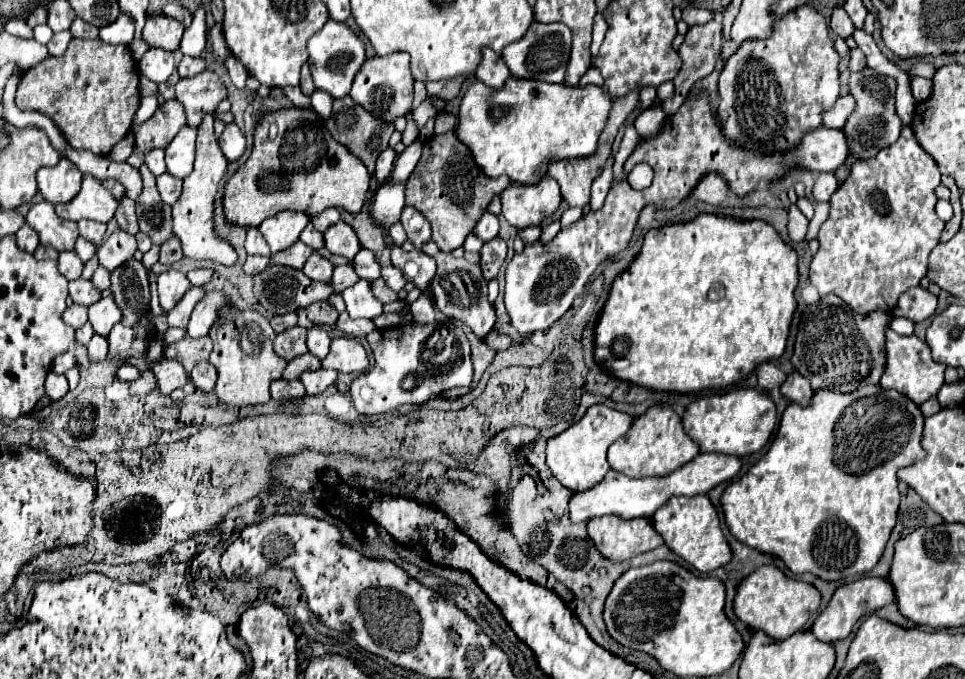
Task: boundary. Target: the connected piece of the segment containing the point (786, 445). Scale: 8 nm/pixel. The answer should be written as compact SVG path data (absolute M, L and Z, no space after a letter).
M867 385L865 389L857 389L853 393L833 393L827 389L819 389L819 391L815 391L809 407L801 407L801 405L791 403L783 413L781 423L779 423L779 431L777 431L771 447L763 455L763 459L747 475L743 475L739 481L731 483L721 497L723 511L725 511L725 523L727 523L729 531L741 543L745 543L761 553L769 553L769 555L783 559L785 565L797 575L799 573L813 573L815 577L819 577L823 581L843 581L847 577L857 577L857 575L871 571L877 565L877 561L881 559L885 543L889 541L889 535L897 523L897 507L899 507L897 469L913 465L915 461L923 459L923 455L925 455L925 451L921 447L923 421L925 421L925 417L921 413L921 409L909 397L905 397L897 391L885 391L879 385Z

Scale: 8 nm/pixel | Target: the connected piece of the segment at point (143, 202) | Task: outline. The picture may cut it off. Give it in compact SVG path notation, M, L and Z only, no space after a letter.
M143 165L139 171L143 177L143 191L135 199L139 211L139 229L147 233L153 243L161 245L165 239L171 237L171 207L161 201L155 187L155 175L147 169L147 165Z

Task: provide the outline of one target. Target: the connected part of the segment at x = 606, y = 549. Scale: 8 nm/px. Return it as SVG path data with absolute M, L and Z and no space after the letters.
M603 515L601 519L589 521L587 533L601 555L615 563L663 545L661 535L657 535L651 521L645 517L621 519L617 515Z

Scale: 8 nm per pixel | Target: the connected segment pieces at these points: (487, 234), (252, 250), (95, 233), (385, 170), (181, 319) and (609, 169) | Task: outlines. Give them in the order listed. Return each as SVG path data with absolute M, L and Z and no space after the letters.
M483 213L483 217L479 219L479 223L475 225L475 229L473 229L473 233L483 241L483 243L487 243L489 239L495 239L497 237L497 231L499 231L499 221L497 221L497 217L495 215L491 215L491 213Z
M257 229L247 231L245 251L247 251L247 255L267 255L269 257L269 247L267 247L265 239L261 239L261 233Z
M81 219L77 225L79 225L79 235L81 237L85 237L87 241L91 241L93 245L101 245L103 235L105 235L105 225L103 223Z
M387 147L387 149L379 155L377 167L375 167L375 177L377 177L379 183L385 183L387 177L391 175L391 169L393 169L393 165L395 165L395 157L397 157L397 153L395 153L391 147Z
M191 287L183 295L181 303L177 303L177 307L167 313L167 325L169 325L169 329L185 329L187 327L189 315L191 315L193 307L197 305L197 301L201 299L201 295L205 295L203 287Z
M610 155L607 159L607 163L605 163L603 172L595 179L591 186L591 212L598 211L602 207L607 193L609 192L613 180L613 163L614 157Z

